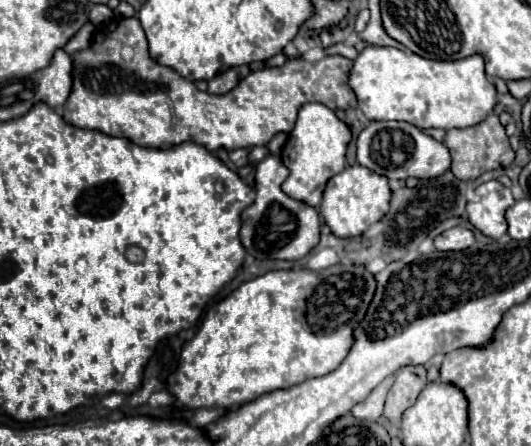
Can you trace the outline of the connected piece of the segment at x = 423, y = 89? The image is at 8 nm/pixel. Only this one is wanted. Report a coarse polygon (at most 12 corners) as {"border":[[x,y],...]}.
{"border":[[367,46],[349,84],[367,120],[467,128],[497,104],[481,56]]}

